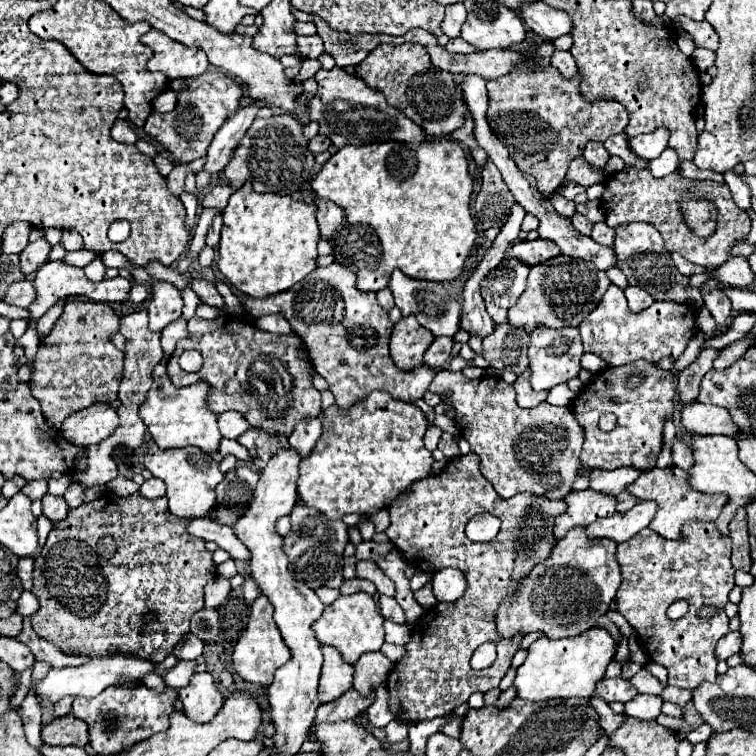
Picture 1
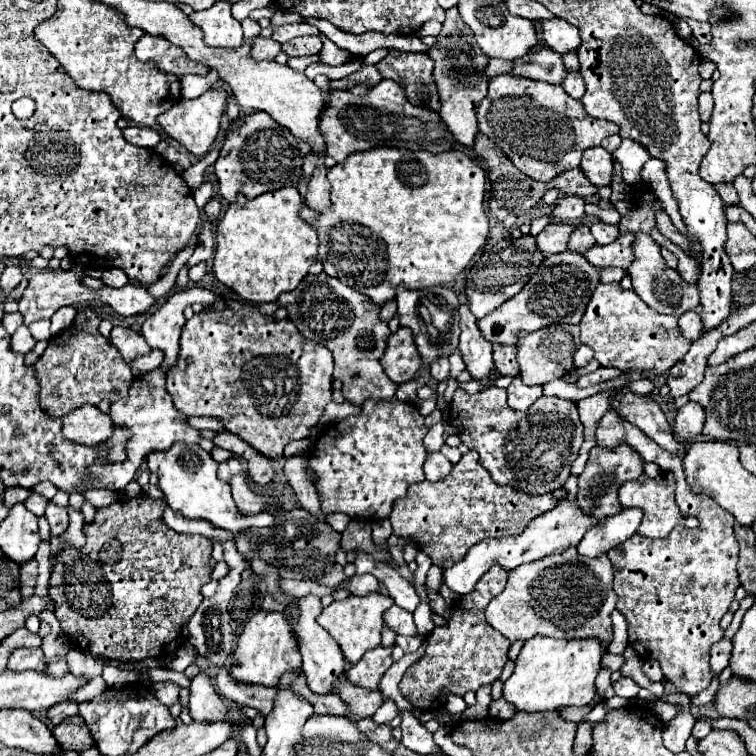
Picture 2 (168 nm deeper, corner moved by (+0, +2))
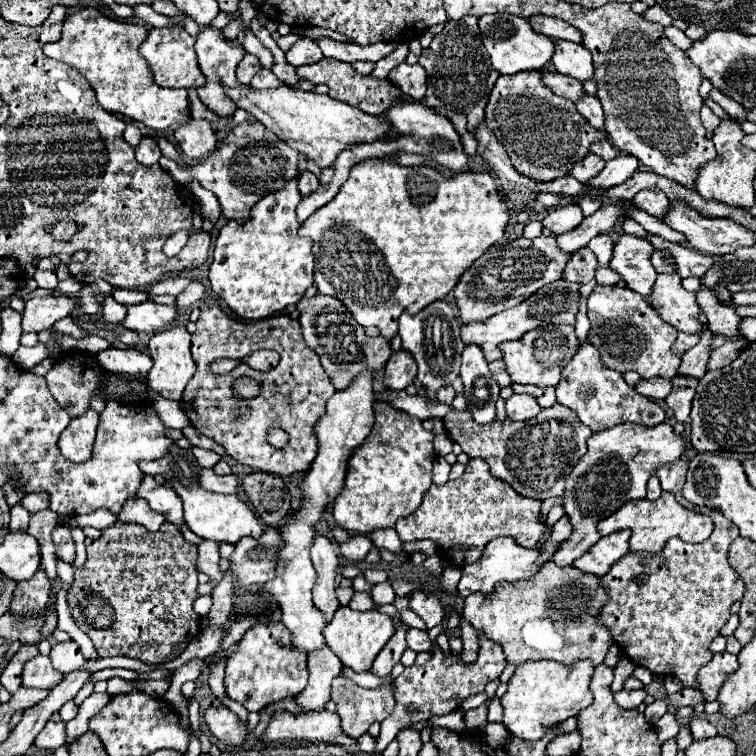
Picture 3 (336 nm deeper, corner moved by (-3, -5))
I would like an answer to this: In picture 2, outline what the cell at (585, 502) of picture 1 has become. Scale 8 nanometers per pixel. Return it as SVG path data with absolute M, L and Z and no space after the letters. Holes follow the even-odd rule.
M562 499L558 501L558 505L536 517L526 529L522 535L516 535L516 537L506 537L506 539L486 539L474 547L470 547L470 551L466 553L466 557L456 563L454 567L450 569L444 569L444 583L450 591L458 593L458 595L466 595L474 589L476 581L492 567L492 565L502 565L504 569L514 569L522 563L530 563L530 561L536 561L540 557L546 557L548 553L556 553L568 545L578 545L580 539L584 537L584 533L588 529L592 529L594 525L598 523L596 517L592 517L590 513L584 513L578 505L576 499Z

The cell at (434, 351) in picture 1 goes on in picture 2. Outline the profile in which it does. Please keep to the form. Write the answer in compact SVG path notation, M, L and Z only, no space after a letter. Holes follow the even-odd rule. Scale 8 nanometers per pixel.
M438 357L438 359L434 359L432 365L430 365L430 371L432 371L432 377L434 377L436 381L446 379L446 377L448 377L448 371L450 371L448 357Z

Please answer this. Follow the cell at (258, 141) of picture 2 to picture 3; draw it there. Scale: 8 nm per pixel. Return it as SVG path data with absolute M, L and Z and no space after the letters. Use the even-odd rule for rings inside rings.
M237 124L223 144L209 154L205 160L199 162L185 162L177 164L171 158L159 160L161 168L167 170L175 182L181 186L187 186L189 182L197 180L205 190L211 190L221 206L221 214L227 220L247 220L249 210L269 192L279 190L283 182L293 180L297 176L297 164L299 154L297 150L289 148L283 140L279 140L271 130L267 130L263 124Z

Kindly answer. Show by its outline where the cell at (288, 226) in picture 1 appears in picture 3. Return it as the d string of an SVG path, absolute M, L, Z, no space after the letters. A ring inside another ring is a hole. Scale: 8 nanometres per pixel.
M289 180L281 190L271 192L251 208L245 224L227 222L213 250L209 282L213 292L245 320L263 320L297 304L305 290L313 286L313 242L297 234L299 222L295 208L301 202L297 180Z

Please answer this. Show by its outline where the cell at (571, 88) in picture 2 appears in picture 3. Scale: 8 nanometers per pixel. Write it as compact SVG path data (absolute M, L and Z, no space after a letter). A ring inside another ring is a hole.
M583 96L583 100L579 100L577 104L577 110L587 118L587 122L599 130L599 132L605 132L605 114L603 114L603 108L601 108L601 102L591 98L591 96Z

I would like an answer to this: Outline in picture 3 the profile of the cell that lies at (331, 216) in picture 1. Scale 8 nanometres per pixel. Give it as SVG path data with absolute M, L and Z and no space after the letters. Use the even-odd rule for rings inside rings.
M281 86L277 90L227 88L227 96L237 102L237 108L243 108L253 114L265 128L275 132L291 148L305 152L319 168L331 166L335 158L353 144L371 144L391 134L391 122L383 114L369 116L345 102L333 100L331 96L293 90L289 86Z

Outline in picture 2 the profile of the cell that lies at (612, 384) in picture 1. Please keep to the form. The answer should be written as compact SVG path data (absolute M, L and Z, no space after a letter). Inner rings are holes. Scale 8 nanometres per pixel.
M608 409L608 413L598 421L596 427L596 445L614 449L616 445L630 445L644 461L658 463L664 471L672 471L676 481L675 498L680 505L680 511L684 517L696 517L700 525L696 529L676 527L666 539L648 539L642 535L630 537L626 543L618 545L616 549L608 551L608 557L614 565L614 591L618 595L616 609L626 617L628 621L628 641L630 647L638 653L640 659L656 659L660 661L660 667L664 671L664 679L672 683L676 689L698 695L702 689L706 689L712 681L712 669L710 669L710 649L716 641L724 637L724 631L720 627L720 619L730 609L730 603L734 601L734 593L740 587L736 561L738 561L738 541L734 537L732 525L734 517L720 509L716 501L712 501L706 495L692 493L690 485L686 482L682 471L682 459L678 455L670 455L664 449L660 449L642 429L636 425L624 421L616 409Z

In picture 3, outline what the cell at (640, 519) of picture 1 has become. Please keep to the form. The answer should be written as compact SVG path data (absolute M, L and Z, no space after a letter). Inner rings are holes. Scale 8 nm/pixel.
M613 532L611 536L603 536L597 544L593 544L581 558L575 560L575 568L597 578L603 578L611 566L627 554L627 540L631 532Z

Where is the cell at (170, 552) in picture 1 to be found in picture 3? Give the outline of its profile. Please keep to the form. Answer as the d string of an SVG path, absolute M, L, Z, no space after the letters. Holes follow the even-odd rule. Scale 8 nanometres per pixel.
M115 522L113 526L109 526L109 528L101 530L101 532L103 532L101 538L86 547L87 564L85 564L83 570L75 570L75 582L73 582L73 586L71 586L69 594L67 594L67 602L69 602L69 608L73 610L73 618L75 618L77 626L93 640L93 646L97 648L101 658L107 658L107 656L129 656L129 658L137 658L137 660L141 660L145 664L151 664L151 666L165 664L165 662L171 662L171 660L179 658L183 654L183 650L187 648L187 644L201 630L201 618L193 610L193 600L197 598L197 568L195 568L197 548L193 544L185 542L181 532L177 530L177 526L173 526L171 522L165 522L157 532L149 532L141 524L123 524L123 522Z

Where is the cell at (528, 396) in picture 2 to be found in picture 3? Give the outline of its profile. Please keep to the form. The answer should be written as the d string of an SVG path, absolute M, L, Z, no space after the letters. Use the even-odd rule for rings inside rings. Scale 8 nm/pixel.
M513 394L509 400L507 400L507 416L509 420L517 420L517 422L523 422L523 420L529 420L529 418L535 418L539 414L539 404L533 396L529 394Z

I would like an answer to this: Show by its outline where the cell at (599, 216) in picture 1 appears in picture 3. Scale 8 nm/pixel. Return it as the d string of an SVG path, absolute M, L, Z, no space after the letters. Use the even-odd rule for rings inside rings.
M567 204L563 208L551 210L543 218L543 226L559 236L559 234L565 234L565 232L577 228L577 224L581 224L581 220L583 220L581 208L577 204Z

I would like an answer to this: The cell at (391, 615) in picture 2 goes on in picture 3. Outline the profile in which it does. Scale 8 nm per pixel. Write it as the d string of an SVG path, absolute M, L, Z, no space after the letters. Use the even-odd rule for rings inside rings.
M411 628L407 632L407 644L413 652L431 652L435 646L435 642L429 638L429 634L423 630L417 630L417 628Z

